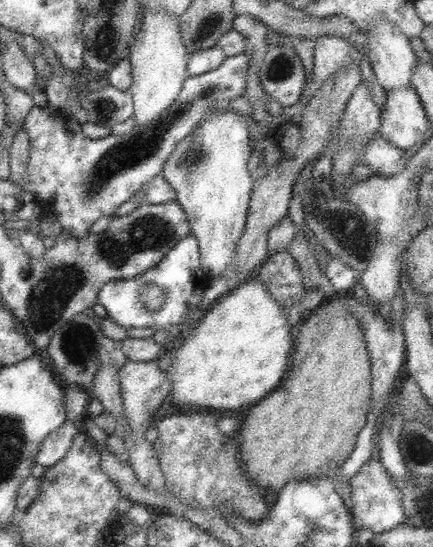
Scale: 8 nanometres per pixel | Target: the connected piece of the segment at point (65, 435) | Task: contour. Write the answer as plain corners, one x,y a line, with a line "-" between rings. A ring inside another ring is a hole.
66,420
61,427
58,427
57,431
52,431
42,441
41,447
36,453
37,463
45,469
58,463
71,449
78,431
80,430
74,426
74,422

